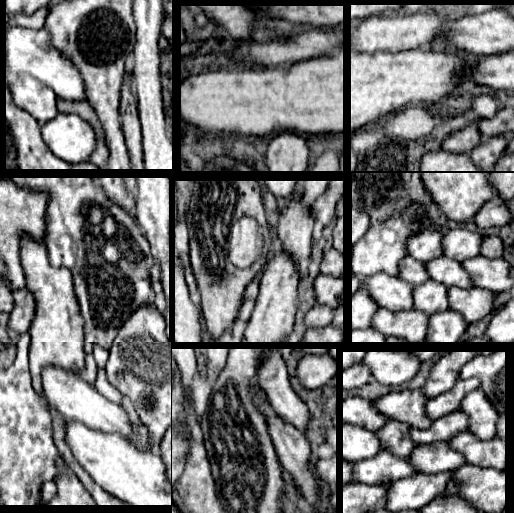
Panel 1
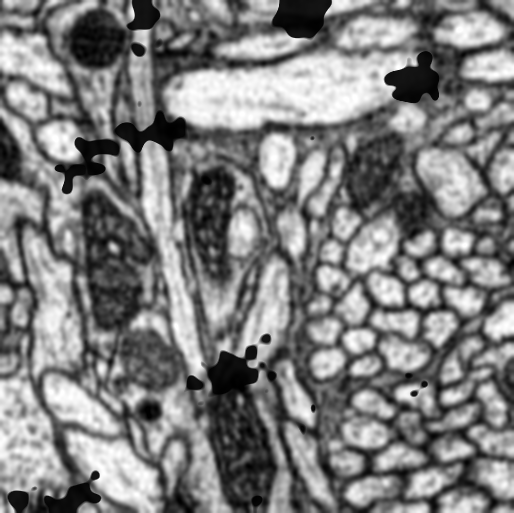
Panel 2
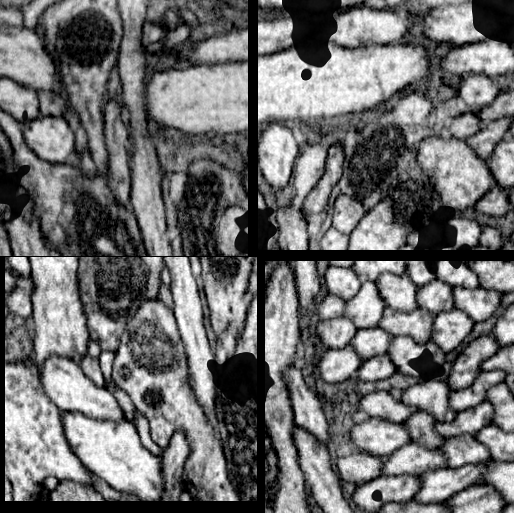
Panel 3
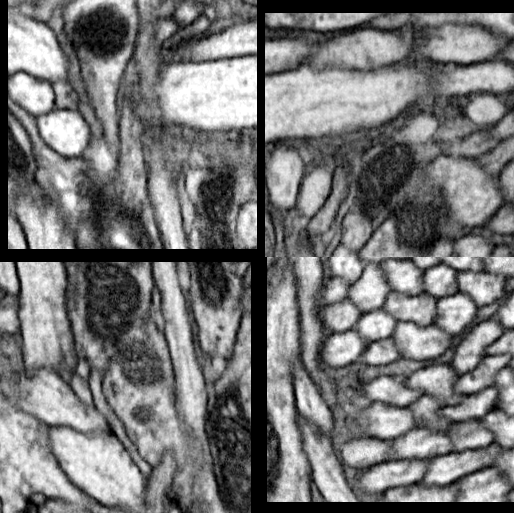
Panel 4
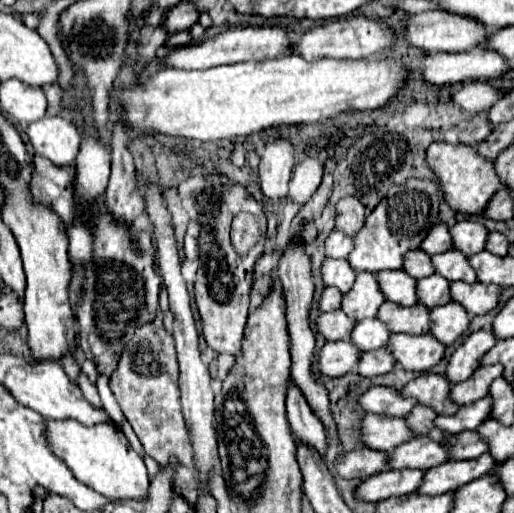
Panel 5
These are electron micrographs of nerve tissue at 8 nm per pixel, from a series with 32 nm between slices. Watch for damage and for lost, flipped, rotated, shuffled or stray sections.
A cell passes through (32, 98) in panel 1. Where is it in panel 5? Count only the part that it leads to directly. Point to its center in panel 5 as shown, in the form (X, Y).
(28, 104)

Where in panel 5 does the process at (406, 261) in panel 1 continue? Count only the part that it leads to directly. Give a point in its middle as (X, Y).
(418, 264)

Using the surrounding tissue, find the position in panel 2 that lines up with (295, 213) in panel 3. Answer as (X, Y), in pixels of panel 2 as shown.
(294, 220)

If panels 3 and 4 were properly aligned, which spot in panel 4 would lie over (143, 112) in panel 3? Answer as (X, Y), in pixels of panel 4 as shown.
(159, 105)

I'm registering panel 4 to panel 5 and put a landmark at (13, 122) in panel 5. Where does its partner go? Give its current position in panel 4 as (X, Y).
(20, 114)

